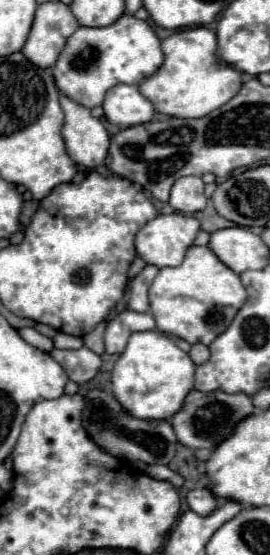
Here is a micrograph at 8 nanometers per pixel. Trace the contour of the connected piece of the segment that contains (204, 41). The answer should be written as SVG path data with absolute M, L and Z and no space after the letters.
M206 26L182 30L168 36L166 40L162 40L162 52L164 52L162 66L152 76L148 76L142 84L138 84L140 94L144 94L144 98L148 98L156 106L156 112L160 114L176 116L176 118L204 118L212 110L228 102L232 96L236 96L242 86L242 80L240 80L242 74L216 58L216 34Z

